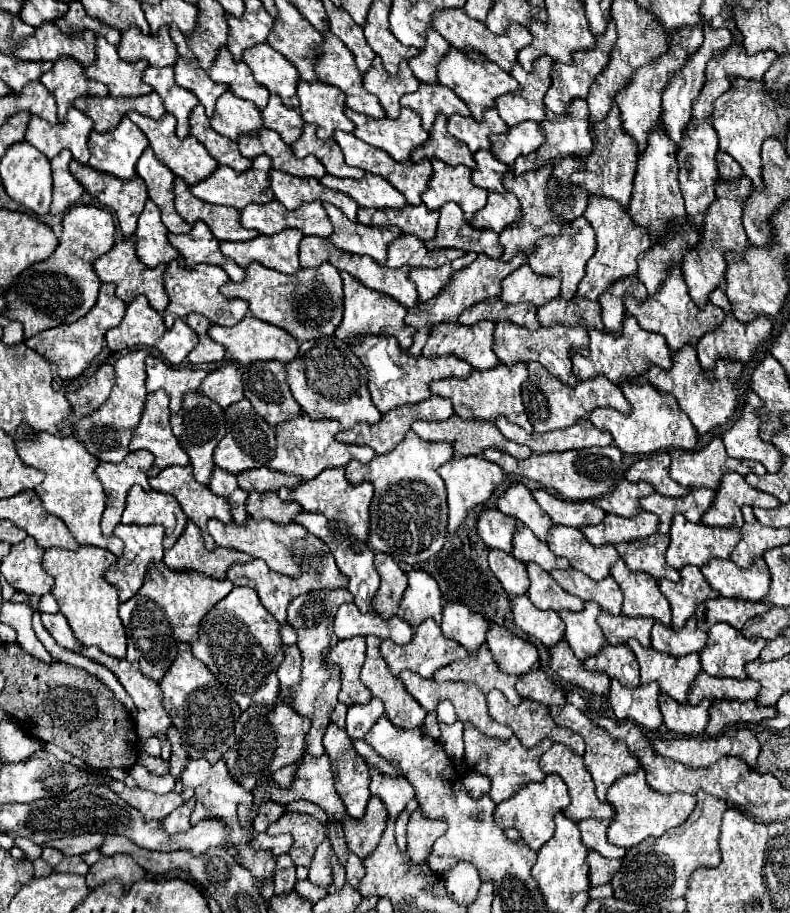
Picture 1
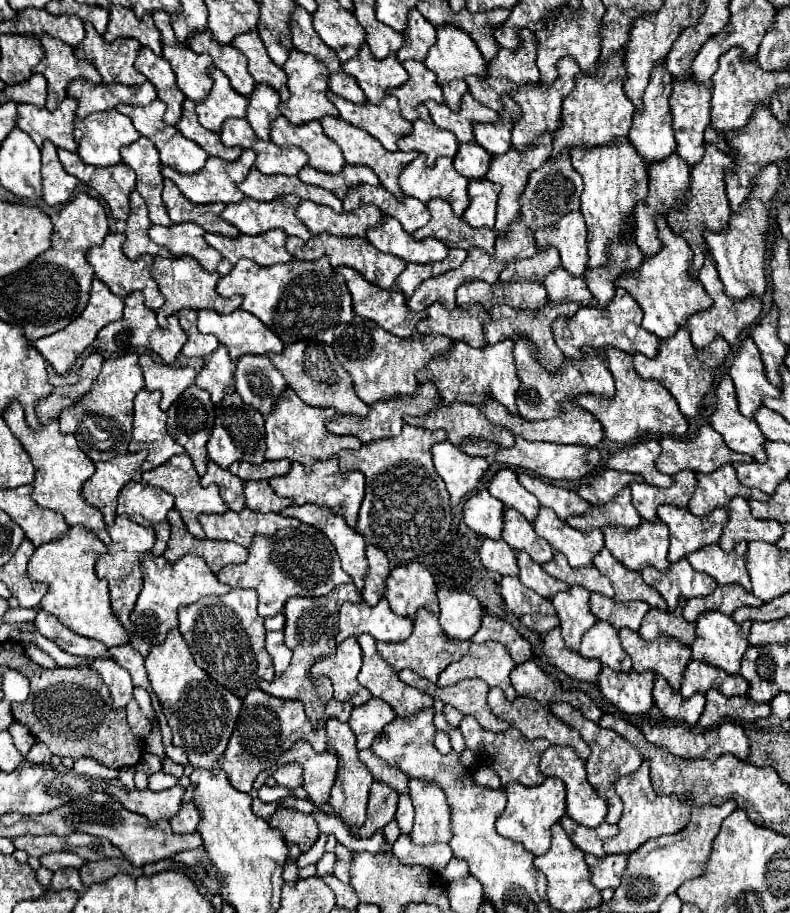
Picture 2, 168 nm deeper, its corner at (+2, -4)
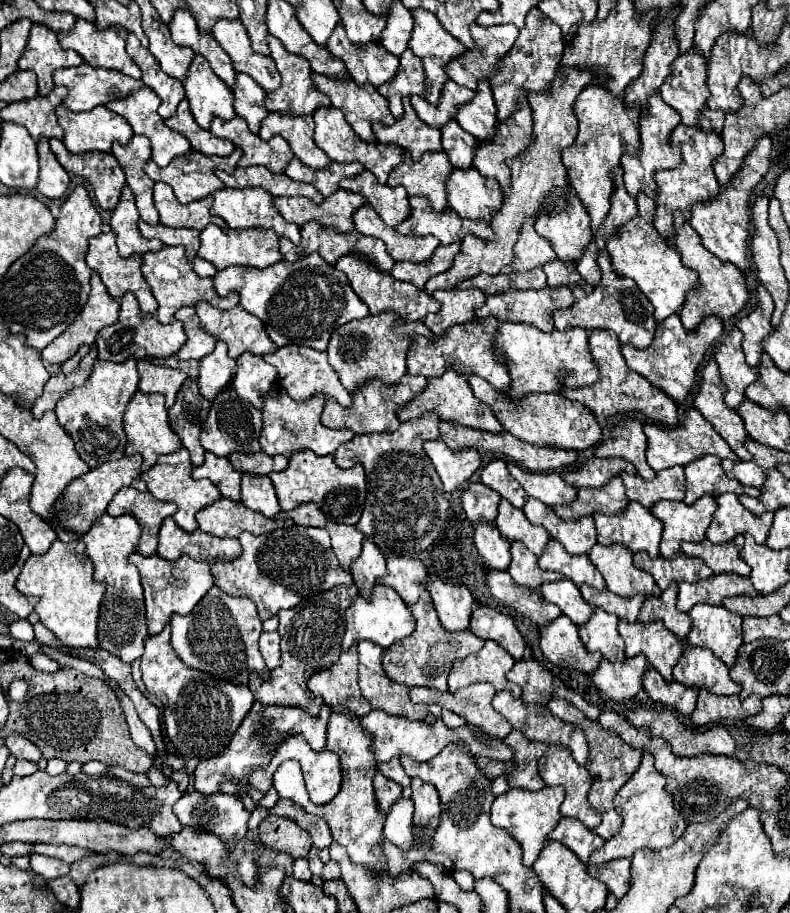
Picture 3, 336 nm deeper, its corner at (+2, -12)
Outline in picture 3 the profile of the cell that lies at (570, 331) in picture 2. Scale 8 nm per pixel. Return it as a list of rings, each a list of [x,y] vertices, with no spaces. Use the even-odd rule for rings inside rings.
[[[602,251],[598,259],[600,259],[598,263],[600,263],[600,271],[602,271],[602,283],[598,287],[594,287],[594,291],[590,295],[584,295],[582,287],[572,289],[574,303],[572,303],[572,307],[554,313],[554,327],[558,331],[566,331],[572,327],[582,327],[586,331],[604,329],[604,331],[616,333],[616,337],[622,345],[630,343],[636,349],[650,347],[650,343],[654,339],[654,331],[656,331],[656,319],[652,315],[654,313],[652,303],[640,293],[640,289],[636,287],[636,283],[632,279],[618,277],[612,271],[610,257],[606,251]]]

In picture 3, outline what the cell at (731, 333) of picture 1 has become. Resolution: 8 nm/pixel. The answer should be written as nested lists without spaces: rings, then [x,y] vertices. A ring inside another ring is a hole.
[[[676,215],[674,217],[674,227],[676,227],[676,245],[682,253],[682,263],[690,269],[694,269],[698,273],[700,279],[700,289],[690,291],[688,299],[684,303],[684,309],[680,311],[680,319],[686,331],[696,331],[696,327],[702,323],[702,319],[706,319],[708,315],[716,315],[720,317],[724,323],[734,319],[734,315],[738,315],[740,311],[746,309],[748,305],[748,287],[744,281],[742,271],[732,265],[732,263],[724,263],[720,261],[716,255],[712,255],[702,243],[698,233],[690,227],[690,223],[684,219],[684,215]]]

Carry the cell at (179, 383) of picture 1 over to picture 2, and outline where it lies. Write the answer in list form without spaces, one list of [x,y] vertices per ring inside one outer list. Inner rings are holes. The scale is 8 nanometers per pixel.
[[[140,355],[140,367],[144,371],[144,387],[148,391],[162,391],[162,411],[166,411],[172,401],[196,379],[196,371],[192,367],[168,367],[166,363],[154,361],[150,355]]]

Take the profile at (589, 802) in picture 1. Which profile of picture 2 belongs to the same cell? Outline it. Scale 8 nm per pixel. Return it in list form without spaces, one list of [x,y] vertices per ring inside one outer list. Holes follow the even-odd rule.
[[[550,745],[542,757],[540,757],[540,771],[546,777],[558,777],[564,781],[566,785],[566,815],[570,819],[574,819],[576,823],[584,825],[584,827],[598,827],[604,817],[606,817],[606,801],[600,799],[596,795],[596,791],[592,789],[592,785],[586,779],[586,767],[584,761],[576,755],[576,751],[572,747],[562,747],[562,745]]]

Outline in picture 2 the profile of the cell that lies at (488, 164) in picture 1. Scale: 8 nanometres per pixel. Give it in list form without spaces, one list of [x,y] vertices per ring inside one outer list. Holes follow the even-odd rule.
[[[476,141],[458,143],[458,151],[454,155],[454,167],[460,175],[468,179],[484,179],[488,173],[490,155]]]

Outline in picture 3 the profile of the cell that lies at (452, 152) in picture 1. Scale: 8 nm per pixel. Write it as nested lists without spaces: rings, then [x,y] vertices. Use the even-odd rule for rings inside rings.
[[[404,99],[404,117],[396,119],[394,125],[384,127],[380,123],[374,123],[372,127],[380,143],[394,143],[402,147],[412,155],[414,161],[428,151],[442,151],[440,131],[418,119],[414,107],[410,105],[410,99]]]

